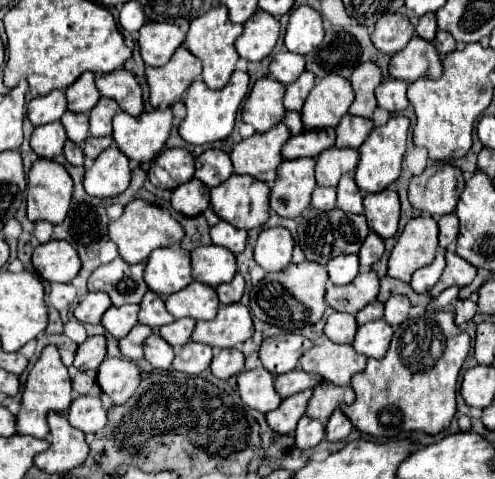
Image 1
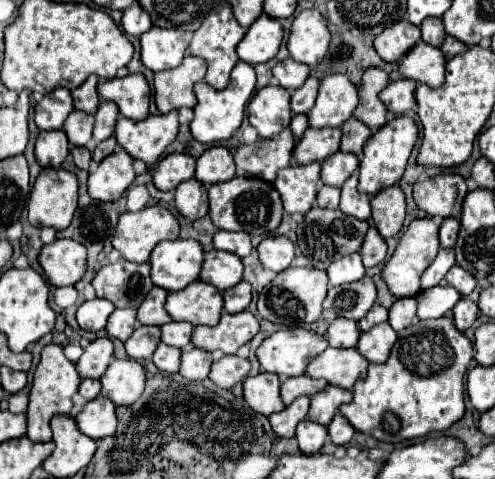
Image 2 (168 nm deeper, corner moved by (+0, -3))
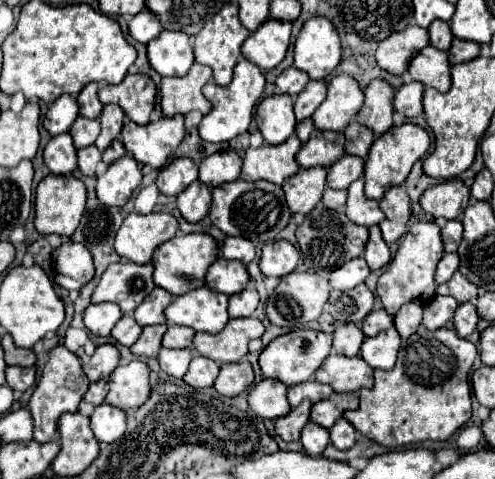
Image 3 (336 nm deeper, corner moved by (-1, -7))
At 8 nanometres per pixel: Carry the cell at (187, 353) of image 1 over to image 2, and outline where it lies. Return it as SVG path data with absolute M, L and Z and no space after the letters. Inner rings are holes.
M200 348L184 350L182 362L180 362L180 376L192 382L204 380L210 372L210 364L212 364L212 354L208 354L206 350L200 350Z

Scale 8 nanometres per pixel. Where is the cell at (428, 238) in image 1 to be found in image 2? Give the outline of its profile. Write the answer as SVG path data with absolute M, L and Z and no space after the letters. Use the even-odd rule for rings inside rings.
M416 218L410 222L408 230L402 234L392 258L386 262L384 270L382 270L382 278L386 280L390 292L398 298L406 298L406 296L416 296L420 290L420 276L422 272L432 264L432 260L438 254L438 226L434 224L432 218Z

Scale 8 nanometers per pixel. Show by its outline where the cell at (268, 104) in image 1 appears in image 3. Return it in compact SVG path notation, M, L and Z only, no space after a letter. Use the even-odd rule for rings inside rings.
M275 94L265 98L255 112L255 122L267 144L281 144L295 132L293 98L289 94Z

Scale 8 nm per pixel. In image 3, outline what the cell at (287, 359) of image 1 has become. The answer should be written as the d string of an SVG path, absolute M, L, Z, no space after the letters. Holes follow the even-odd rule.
M307 328L293 330L269 342L269 346L259 356L259 366L265 378L277 378L287 386L293 386L307 382L329 354L331 354L331 334L321 330L307 330Z

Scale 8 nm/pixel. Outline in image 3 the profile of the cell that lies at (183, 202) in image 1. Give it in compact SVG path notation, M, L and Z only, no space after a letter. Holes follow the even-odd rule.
M195 180L189 188L185 188L185 192L177 196L177 206L187 222L203 220L211 208L211 188Z

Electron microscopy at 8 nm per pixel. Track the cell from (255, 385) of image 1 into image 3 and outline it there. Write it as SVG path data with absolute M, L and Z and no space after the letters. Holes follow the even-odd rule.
M261 380L249 392L249 408L261 418L279 418L285 416L291 406L287 402L287 386L279 380Z

